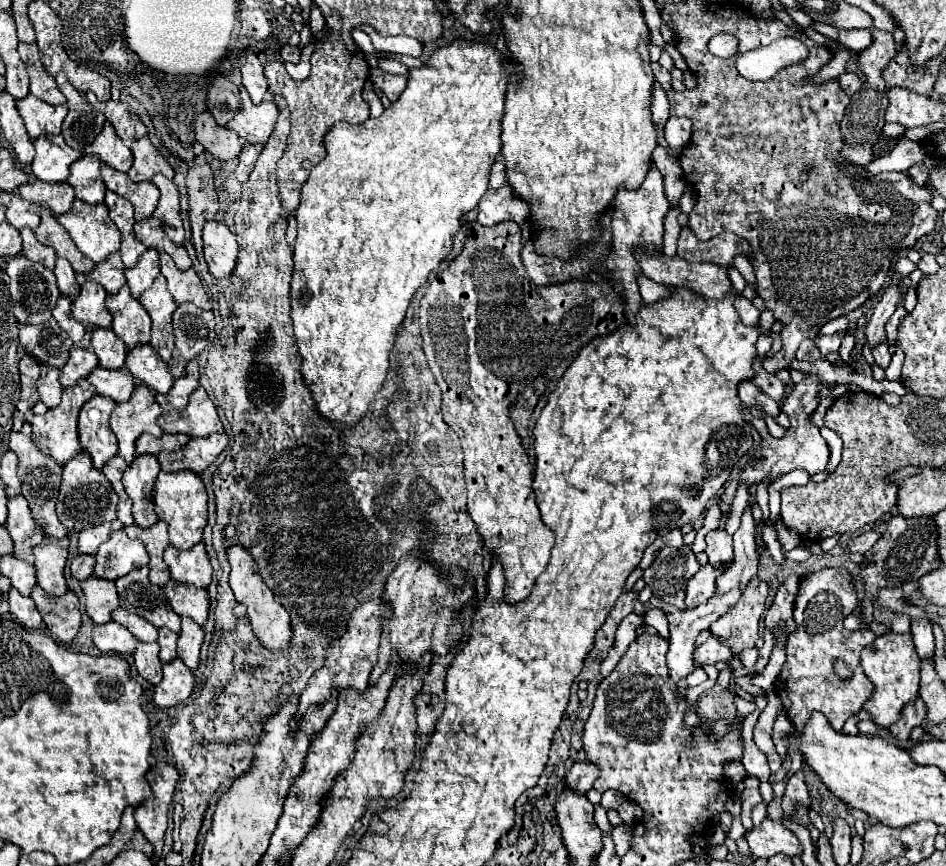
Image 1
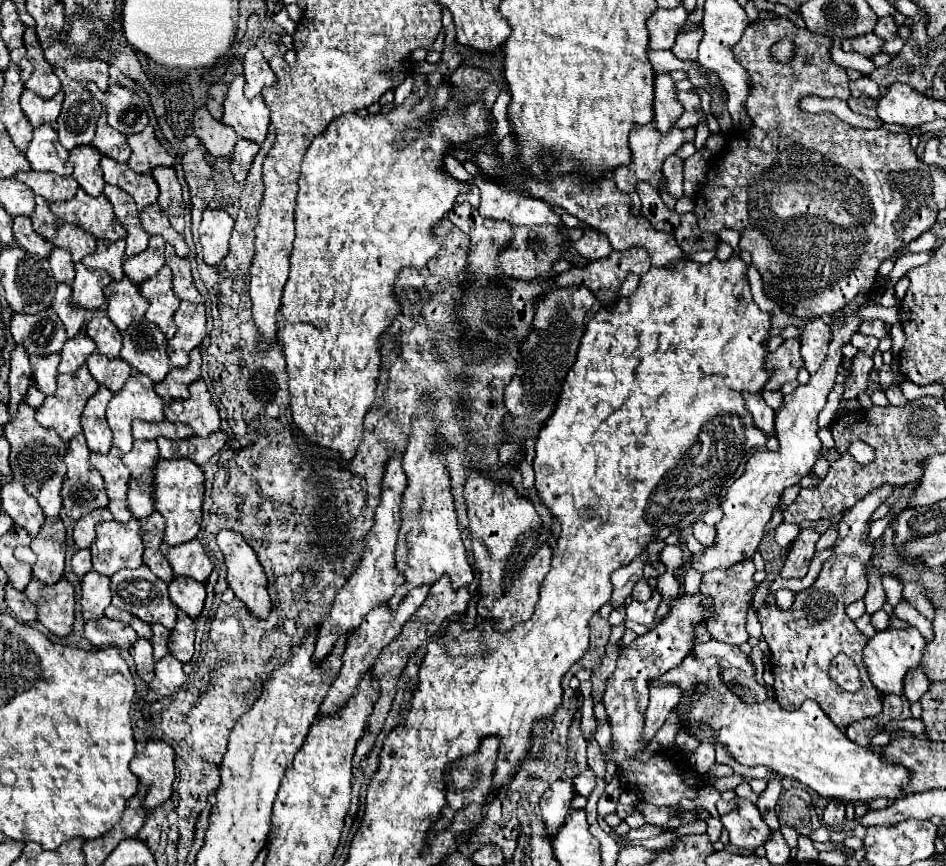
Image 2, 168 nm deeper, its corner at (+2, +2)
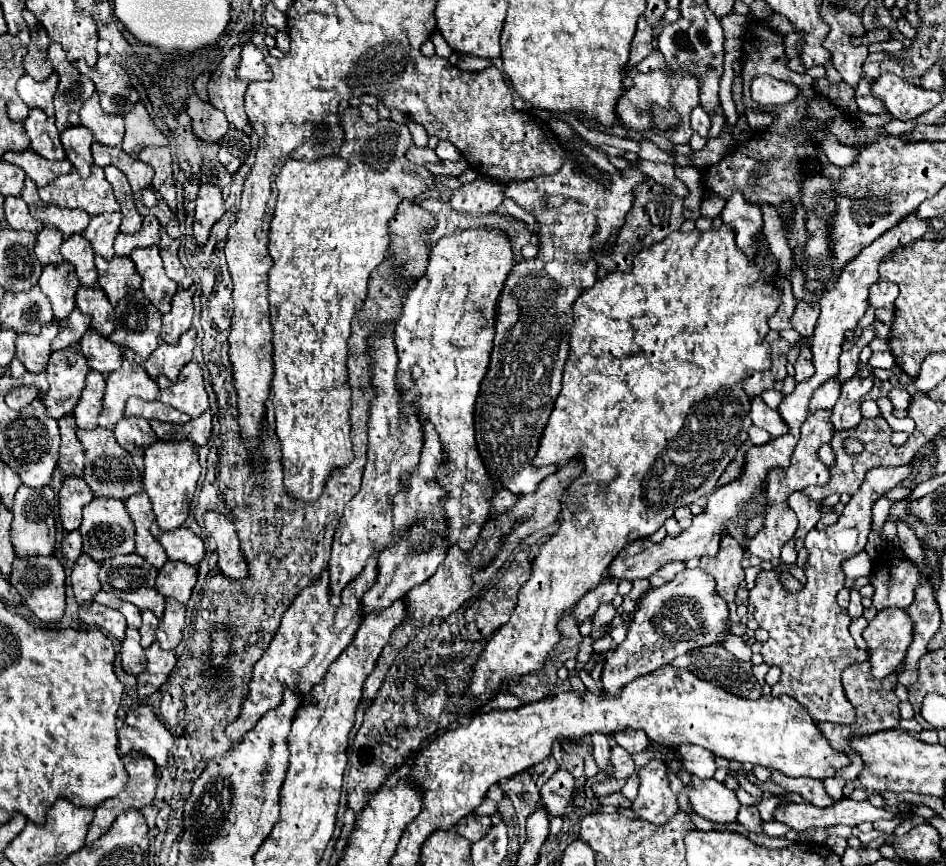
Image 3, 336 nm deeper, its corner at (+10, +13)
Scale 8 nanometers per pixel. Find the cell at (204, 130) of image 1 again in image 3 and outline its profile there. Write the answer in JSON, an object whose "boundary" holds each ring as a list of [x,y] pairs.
{"boundary":[[[196,95],[188,99],[186,113],[192,119],[192,131],[202,141],[218,141],[228,131],[228,121],[222,111],[212,107],[210,103],[200,101]]]}

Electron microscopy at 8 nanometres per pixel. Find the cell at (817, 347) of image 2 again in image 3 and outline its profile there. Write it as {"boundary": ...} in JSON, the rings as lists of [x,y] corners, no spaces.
{"boundary":[[[800,337],[798,341],[798,347],[800,347],[800,353],[798,353],[798,361],[796,361],[796,381],[804,381],[808,377],[814,375],[814,365],[812,365],[812,355],[810,355],[810,347],[806,345],[808,337]]]}

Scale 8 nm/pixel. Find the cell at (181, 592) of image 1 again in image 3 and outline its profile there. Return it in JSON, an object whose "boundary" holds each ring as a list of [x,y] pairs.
{"boundary":[[[168,561],[158,573],[156,589],[164,597],[172,597],[180,603],[186,603],[196,585],[196,577],[198,577],[196,567],[192,567],[188,563],[180,563],[180,561],[176,561],[176,563]]]}

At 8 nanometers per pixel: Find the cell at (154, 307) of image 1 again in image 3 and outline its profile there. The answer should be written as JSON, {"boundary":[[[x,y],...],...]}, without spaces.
{"boundary":[[[146,247],[146,249],[136,249],[132,251],[130,259],[136,265],[136,271],[142,277],[142,291],[146,299],[162,313],[166,315],[170,311],[170,301],[172,295],[176,293],[178,285],[166,275],[162,259],[158,255],[158,247]]]}

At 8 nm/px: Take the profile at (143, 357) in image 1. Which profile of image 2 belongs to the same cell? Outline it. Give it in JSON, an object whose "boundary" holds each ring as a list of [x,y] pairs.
{"boundary":[[[146,318],[132,320],[132,324],[122,332],[124,346],[120,356],[138,372],[146,374],[152,382],[164,380],[170,370],[170,360],[166,354],[168,338],[164,332]]]}

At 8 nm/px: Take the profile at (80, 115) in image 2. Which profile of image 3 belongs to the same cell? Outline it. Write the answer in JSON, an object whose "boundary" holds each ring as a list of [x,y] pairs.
{"boundary":[[[50,43],[48,59],[60,77],[54,95],[54,109],[56,109],[56,127],[58,131],[64,131],[72,125],[80,125],[80,107],[94,93],[94,83],[82,77],[82,73],[66,59],[58,43]]]}

